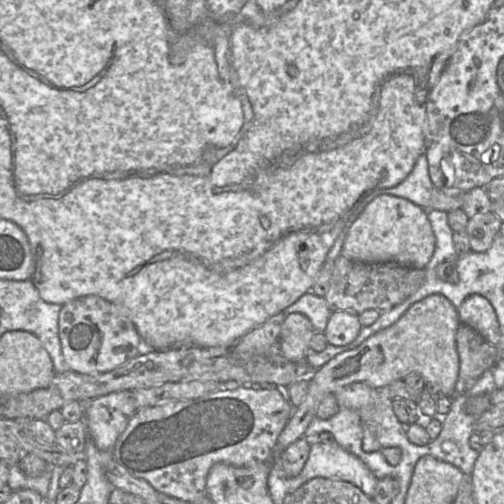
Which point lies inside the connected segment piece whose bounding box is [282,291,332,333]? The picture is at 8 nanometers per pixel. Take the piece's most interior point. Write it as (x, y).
(315, 308)

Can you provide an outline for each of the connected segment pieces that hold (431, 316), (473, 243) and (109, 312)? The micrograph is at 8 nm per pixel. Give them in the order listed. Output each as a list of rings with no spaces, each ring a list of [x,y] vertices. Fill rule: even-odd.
[[[431,294],[414,303],[391,326],[371,335],[356,348],[332,358],[314,371],[305,399],[294,409],[277,438],[273,456],[278,456],[291,443],[304,437],[305,430],[316,416],[319,404],[326,394],[333,394],[340,387],[353,382],[366,383],[372,388],[386,387],[411,373],[418,373],[426,382],[426,395],[454,397],[459,374],[455,338],[461,324],[454,305],[442,294]]]
[[[492,212],[477,214],[468,219],[466,233],[471,251],[485,252],[499,233],[502,221]]]
[[[99,295],[80,297],[62,306],[59,338],[70,370],[83,374],[112,371],[136,357],[144,346],[128,311],[120,304]]]

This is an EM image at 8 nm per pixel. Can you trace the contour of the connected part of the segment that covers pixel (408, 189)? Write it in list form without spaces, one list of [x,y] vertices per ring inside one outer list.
[[[423,152],[404,181],[391,188],[379,189],[360,203],[364,202],[365,207],[374,197],[387,194],[406,198],[423,209],[430,209],[433,188],[434,185],[429,174],[428,159]]]

